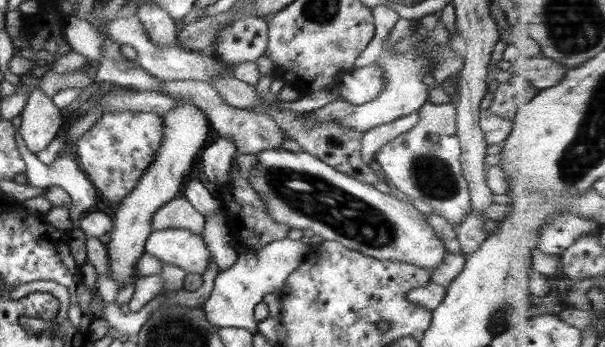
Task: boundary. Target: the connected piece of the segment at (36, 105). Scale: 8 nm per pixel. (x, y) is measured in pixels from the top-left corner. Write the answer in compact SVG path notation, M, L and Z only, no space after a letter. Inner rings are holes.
M33 88L32 91L28 93L27 103L20 117L22 122L17 132L21 134L25 146L35 154L47 148L47 145L53 138L59 136L58 132L63 123L61 110L54 105L52 98L46 96L40 88Z

